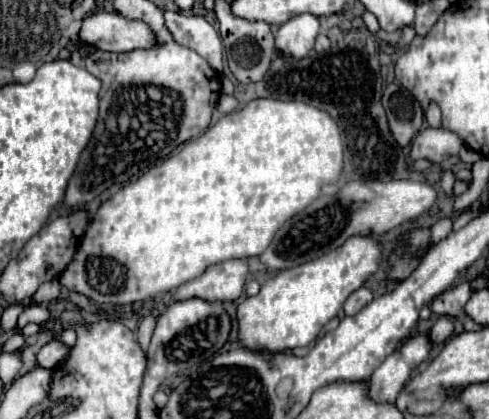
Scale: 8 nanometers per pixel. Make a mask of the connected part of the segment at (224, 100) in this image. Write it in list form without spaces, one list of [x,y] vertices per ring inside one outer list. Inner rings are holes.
[[[221,95],[217,109],[219,109],[221,113],[231,113],[231,111],[237,109],[237,105],[239,105],[239,101],[237,101],[233,95]]]

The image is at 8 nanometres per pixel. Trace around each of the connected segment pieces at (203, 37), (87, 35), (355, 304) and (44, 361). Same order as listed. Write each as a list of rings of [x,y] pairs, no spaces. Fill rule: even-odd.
[[[165,11],[165,25],[179,45],[193,49],[217,73],[221,73],[223,69],[221,37],[204,17],[182,11]]]
[[[99,11],[89,15],[79,31],[83,43],[95,45],[103,51],[133,51],[133,49],[151,49],[157,45],[157,35],[141,19],[129,19],[119,13]]]
[[[361,287],[359,291],[355,291],[353,295],[349,295],[349,299],[343,305],[345,315],[355,315],[357,311],[361,311],[361,307],[365,307],[369,301],[373,299],[373,293],[367,287]]]
[[[53,339],[51,343],[47,343],[47,345],[39,351],[37,363],[39,363],[41,367],[51,369],[51,367],[55,367],[57,363],[61,363],[61,361],[65,359],[65,355],[69,355],[69,347],[65,347],[65,345],[59,343],[57,339]]]

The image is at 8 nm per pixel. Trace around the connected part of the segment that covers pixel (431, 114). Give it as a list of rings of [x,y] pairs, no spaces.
[[[431,103],[431,105],[427,107],[425,119],[427,123],[429,123],[429,127],[433,127],[433,129],[439,129],[439,127],[441,127],[441,111],[439,111],[439,107],[437,107],[435,103]]]

